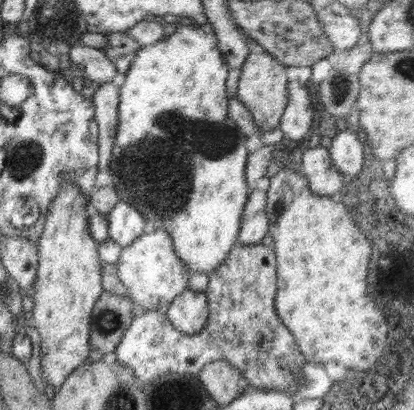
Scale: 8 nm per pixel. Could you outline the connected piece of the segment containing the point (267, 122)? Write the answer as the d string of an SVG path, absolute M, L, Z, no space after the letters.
M268 52L251 53L243 63L239 76L236 97L251 112L253 121L260 129L259 134L267 133L280 125L280 119L288 102L286 72L287 66Z

